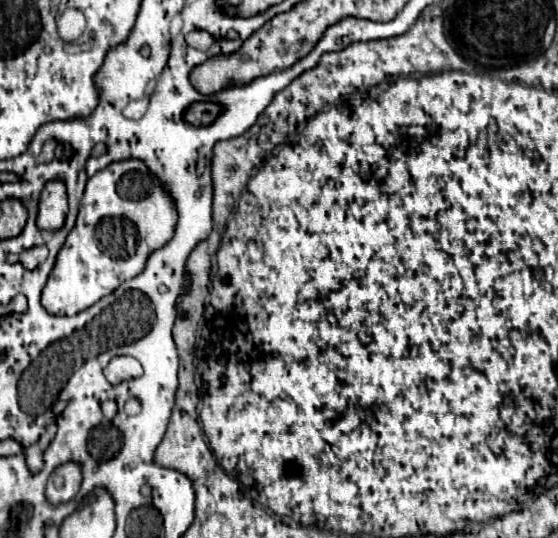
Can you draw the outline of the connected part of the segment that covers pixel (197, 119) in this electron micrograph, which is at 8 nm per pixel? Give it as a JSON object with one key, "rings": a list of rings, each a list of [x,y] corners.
{"rings":[[[195,102],[187,114],[185,114],[185,120],[195,124],[195,126],[207,126],[207,124],[213,124],[217,120],[217,116],[221,114],[221,104],[215,104],[215,102]]]}

